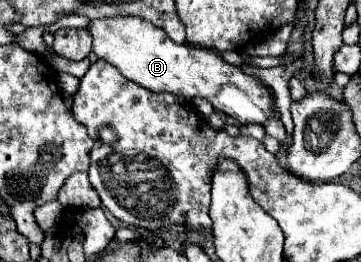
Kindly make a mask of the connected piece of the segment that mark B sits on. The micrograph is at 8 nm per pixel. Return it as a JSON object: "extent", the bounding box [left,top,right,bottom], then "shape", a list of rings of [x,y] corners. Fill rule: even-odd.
{"extent":[87,16,279,124],"shape":[[[135,16],[99,18],[91,20],[87,30],[93,36],[93,52],[97,58],[117,66],[127,80],[137,82],[151,92],[171,92],[187,100],[195,96],[207,98],[217,112],[235,118],[239,124],[265,124],[267,118],[279,116],[271,92],[253,76],[243,74],[237,66],[227,64],[213,52],[167,40],[167,34],[151,22]]]}

